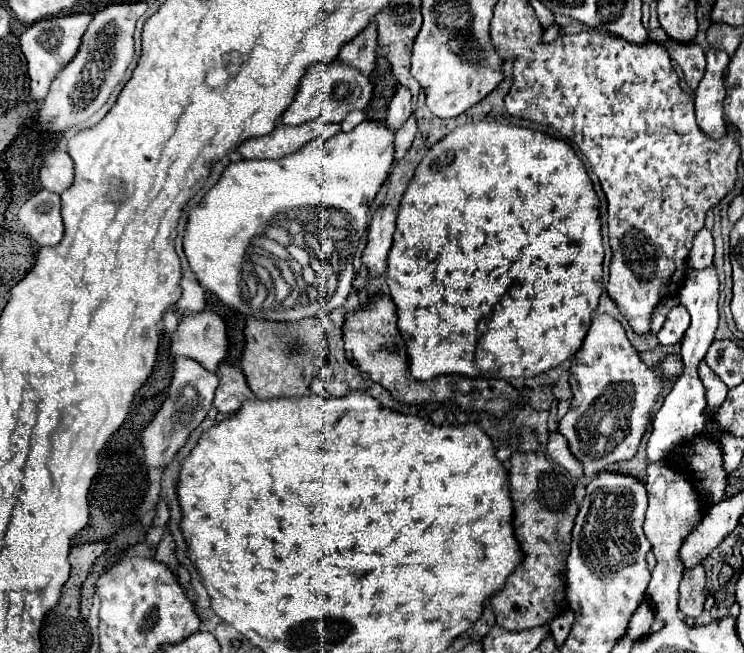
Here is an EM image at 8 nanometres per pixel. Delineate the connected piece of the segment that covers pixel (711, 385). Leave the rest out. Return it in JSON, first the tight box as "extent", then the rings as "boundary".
{"extent":[698,363,728,417],"boundary":[[[700,363],[698,367],[698,375],[700,375],[700,381],[706,389],[706,403],[708,403],[708,417],[714,417],[720,409],[720,405],[724,403],[726,395],[728,395],[728,387],[724,387],[724,383],[720,381],[720,377],[706,365],[706,363]]]}

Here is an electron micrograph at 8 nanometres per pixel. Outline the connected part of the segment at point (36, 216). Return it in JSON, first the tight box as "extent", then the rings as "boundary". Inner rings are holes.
{"extent":[20,189,64,247],"boundary":[[[46,189],[38,191],[20,207],[20,231],[38,247],[58,245],[64,235],[60,215],[60,195]]]}

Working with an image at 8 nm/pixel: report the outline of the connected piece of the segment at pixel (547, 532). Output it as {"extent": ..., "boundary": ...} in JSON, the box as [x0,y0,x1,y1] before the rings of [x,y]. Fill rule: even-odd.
{"extent":[490,451,578,631],"boundary":[[[542,451],[512,457],[510,481],[514,499],[514,533],[522,545],[524,561],[508,577],[504,589],[490,599],[490,603],[500,627],[508,631],[522,631],[548,625],[570,607],[566,601],[566,557],[578,503],[574,501],[574,479],[570,473],[550,463]]]}

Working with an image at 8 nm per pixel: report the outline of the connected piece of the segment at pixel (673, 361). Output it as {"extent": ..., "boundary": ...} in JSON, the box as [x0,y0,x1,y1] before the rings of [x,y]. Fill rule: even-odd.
{"extent":[662,355,684,379],"boundary":[[[668,355],[666,367],[662,367],[662,373],[666,373],[666,379],[678,377],[678,375],[682,375],[682,371],[684,371],[684,363],[676,355]]]}

